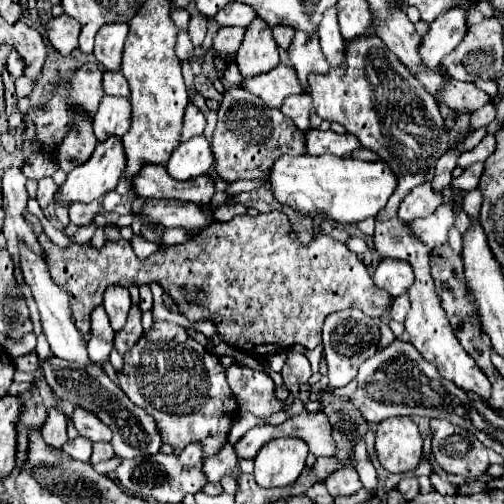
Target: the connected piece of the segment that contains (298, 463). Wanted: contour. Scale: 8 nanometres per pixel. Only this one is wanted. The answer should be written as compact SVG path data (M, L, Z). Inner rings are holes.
M279 438L265 444L255 456L255 480L263 488L293 484L305 468L307 444L299 438Z

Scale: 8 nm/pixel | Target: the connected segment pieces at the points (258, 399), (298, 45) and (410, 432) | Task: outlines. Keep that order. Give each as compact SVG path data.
M227 366L225 374L239 408L249 410L259 418L269 418L283 410L285 404L275 396L275 384L267 372L247 366Z
M295 32L293 42L289 46L289 58L293 62L293 68L297 70L297 76L301 84L307 88L307 74L311 72L327 72L329 64L323 60L323 52L319 48L319 34L315 32L315 40L307 40L305 32Z
M407 416L379 422L375 452L381 466L389 472L411 472L421 460L423 440L417 424Z

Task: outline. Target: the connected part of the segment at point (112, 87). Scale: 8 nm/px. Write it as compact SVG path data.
M103 72L103 90L105 94L113 96L129 96L129 86L127 80L121 72Z

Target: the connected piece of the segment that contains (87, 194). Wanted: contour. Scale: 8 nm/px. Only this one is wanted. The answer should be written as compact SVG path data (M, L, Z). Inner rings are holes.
M109 136L105 142L99 142L91 160L83 166L77 166L67 174L65 184L59 188L59 198L63 202L91 202L99 200L107 192L115 190L119 178L125 170L125 152L119 138Z

